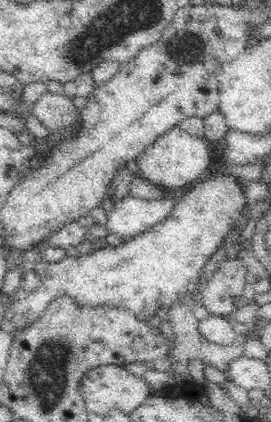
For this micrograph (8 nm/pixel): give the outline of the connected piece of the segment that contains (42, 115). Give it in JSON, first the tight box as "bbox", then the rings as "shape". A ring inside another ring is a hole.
{"bbox":[31,93,79,132],"shape":[[[43,93],[32,104],[31,113],[49,132],[70,129],[79,120],[79,110],[67,94]]]}

